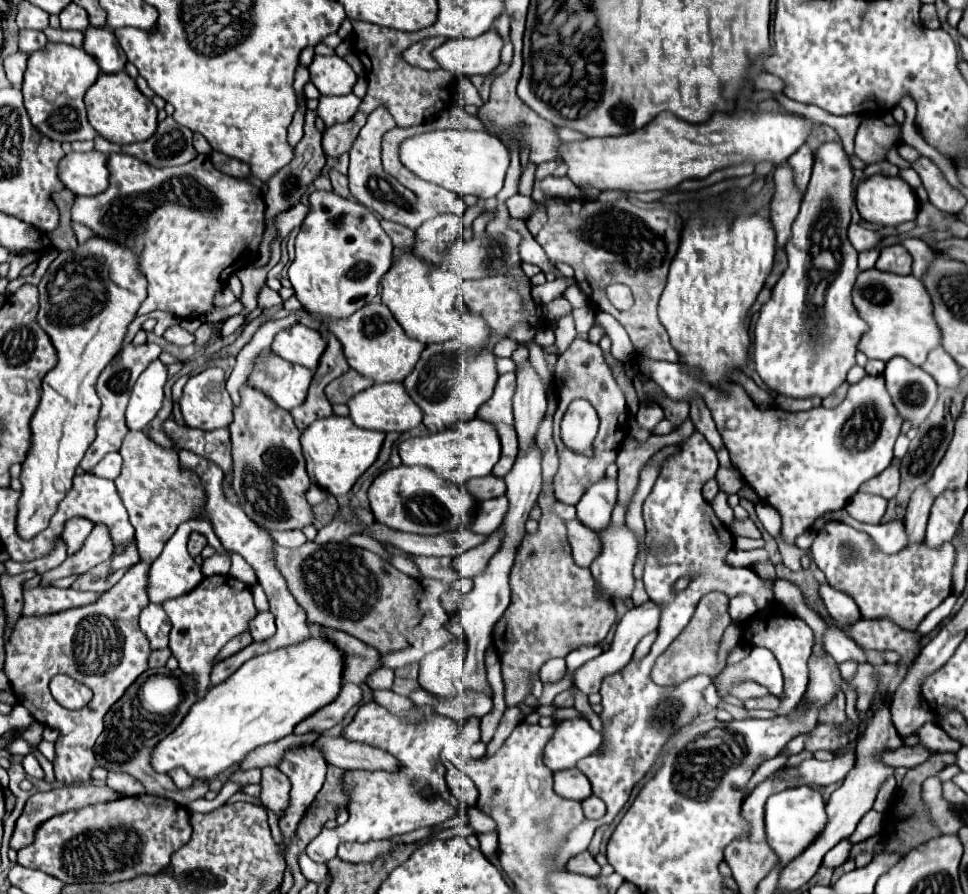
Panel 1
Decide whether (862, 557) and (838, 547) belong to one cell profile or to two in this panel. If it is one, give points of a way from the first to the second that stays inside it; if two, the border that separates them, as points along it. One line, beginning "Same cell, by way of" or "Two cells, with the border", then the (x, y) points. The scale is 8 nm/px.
Same cell, by way of (849, 557)

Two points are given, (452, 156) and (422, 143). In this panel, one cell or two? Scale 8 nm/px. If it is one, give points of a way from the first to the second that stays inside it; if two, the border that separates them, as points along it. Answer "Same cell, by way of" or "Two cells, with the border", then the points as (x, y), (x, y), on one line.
Same cell, by way of (437, 147)

